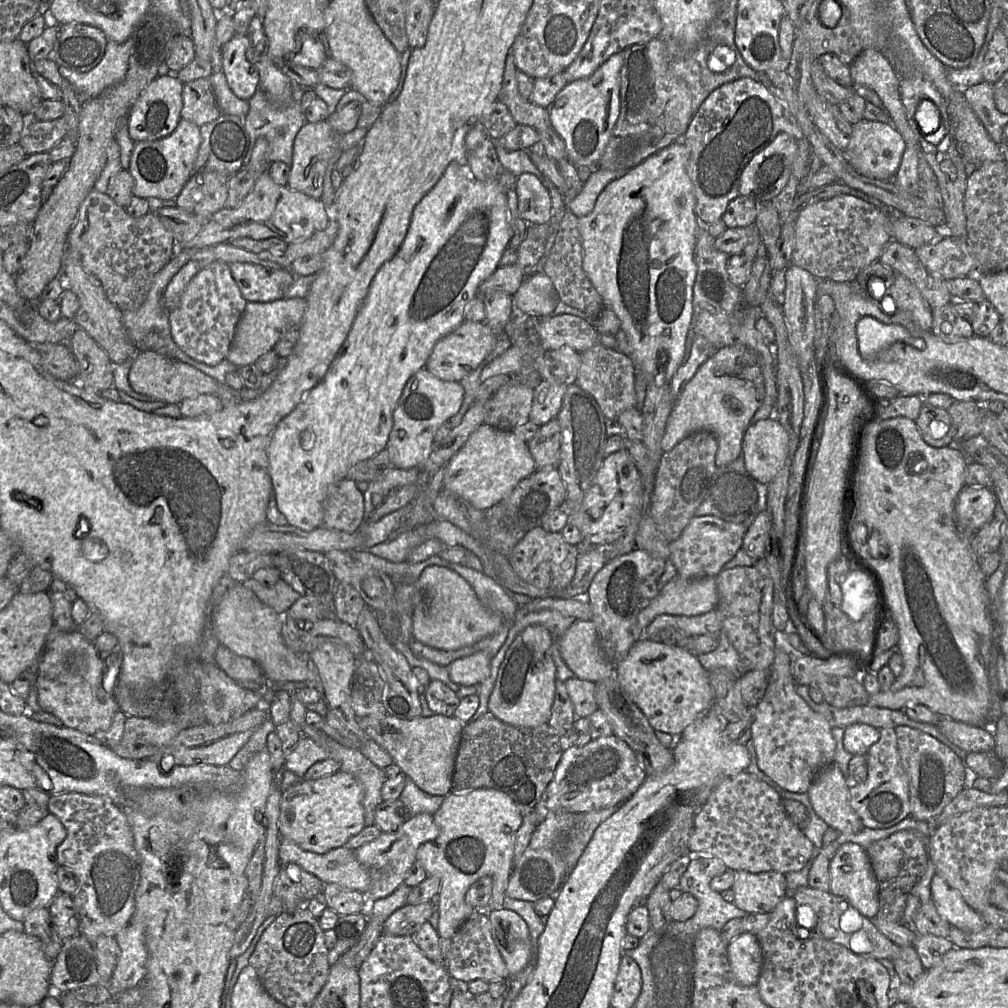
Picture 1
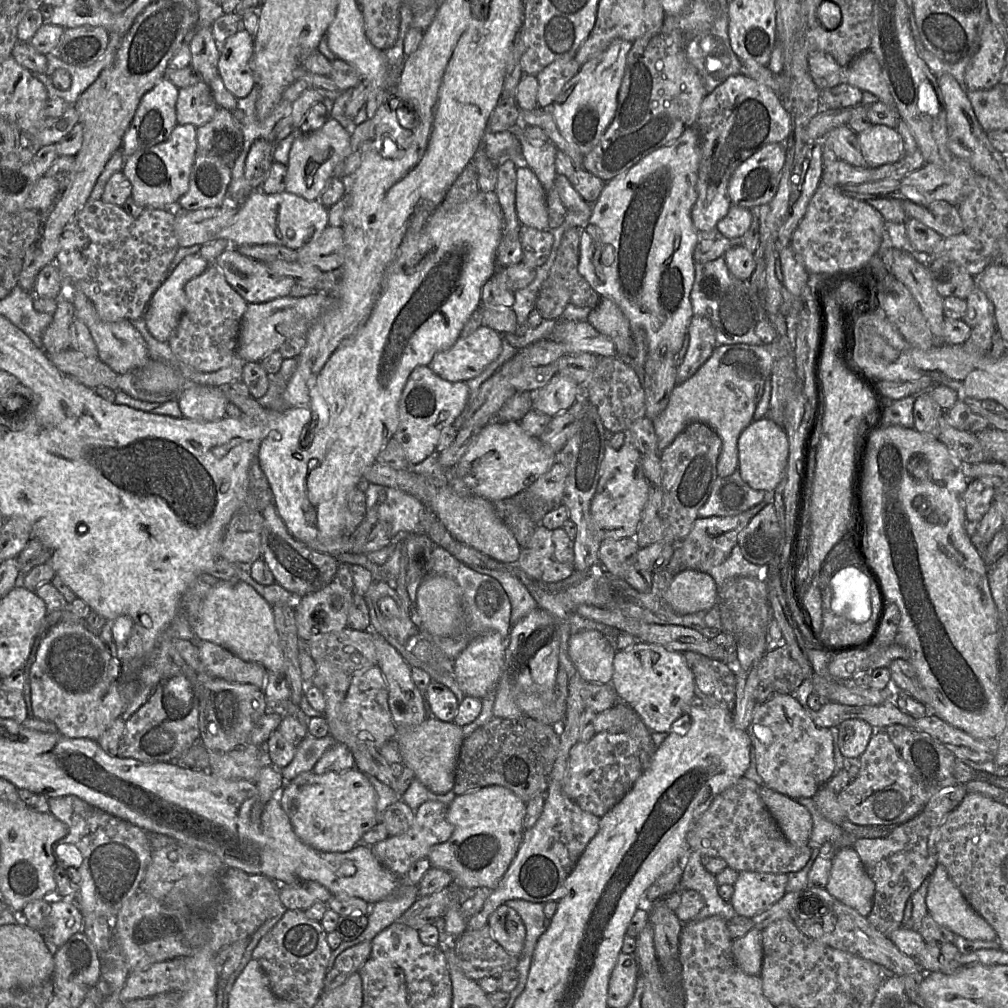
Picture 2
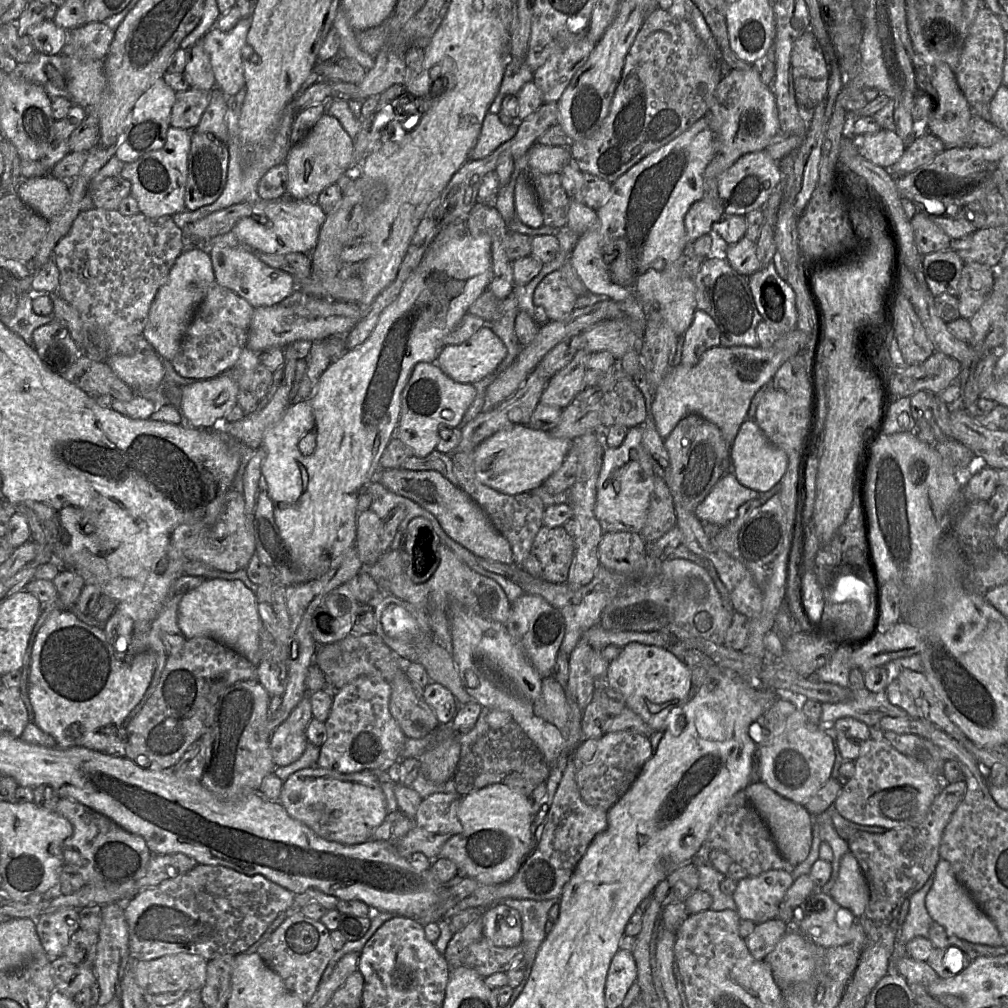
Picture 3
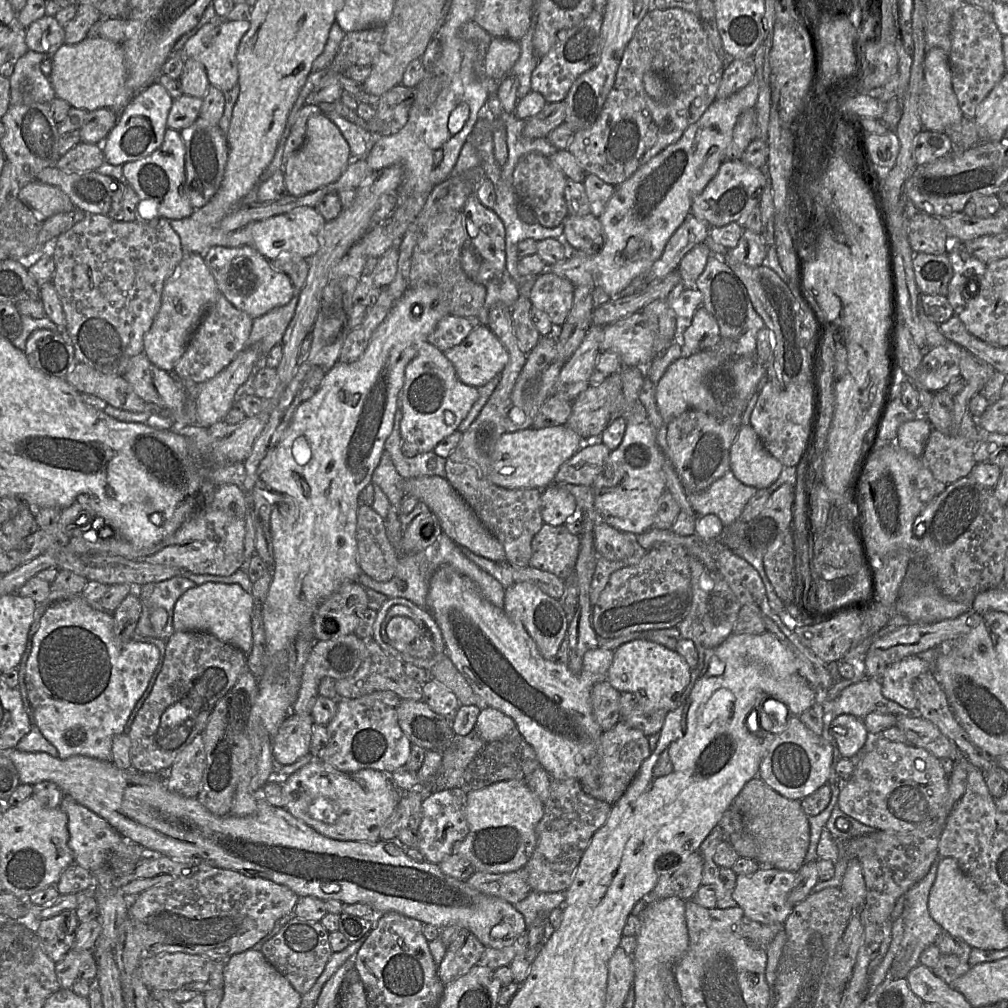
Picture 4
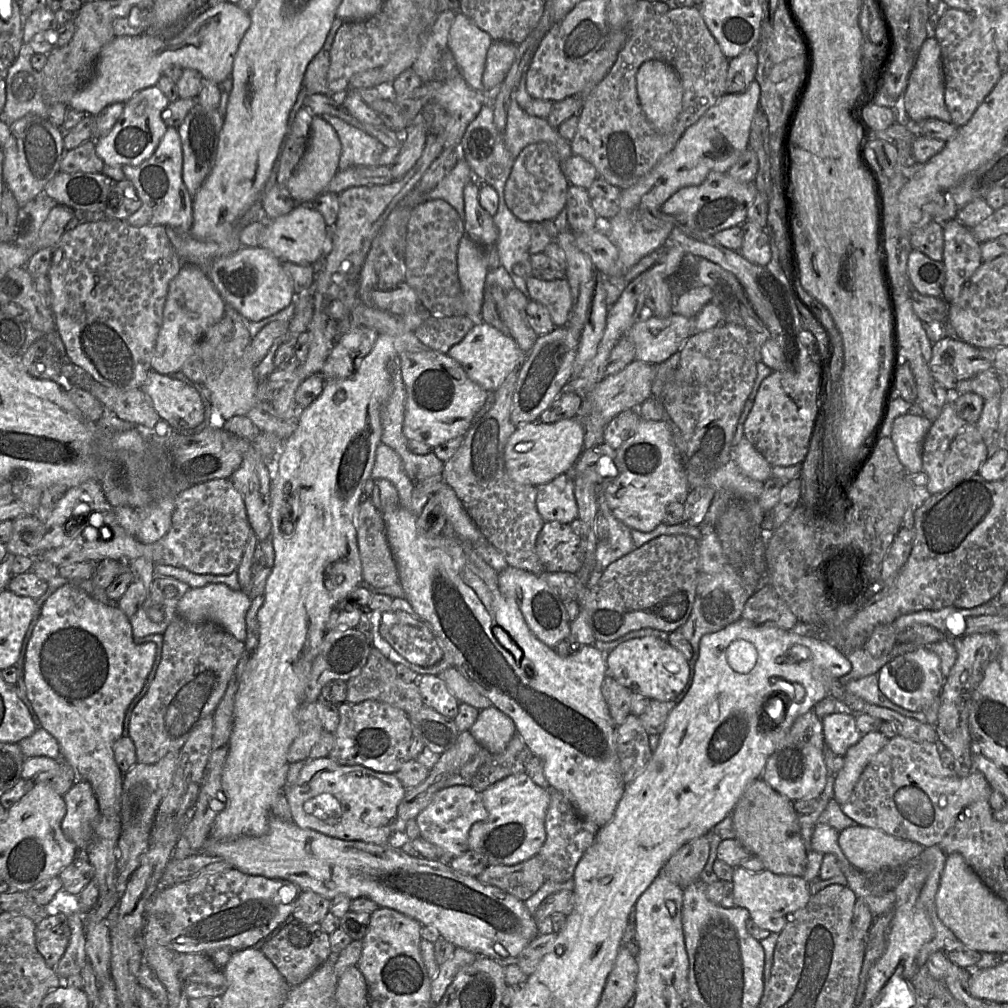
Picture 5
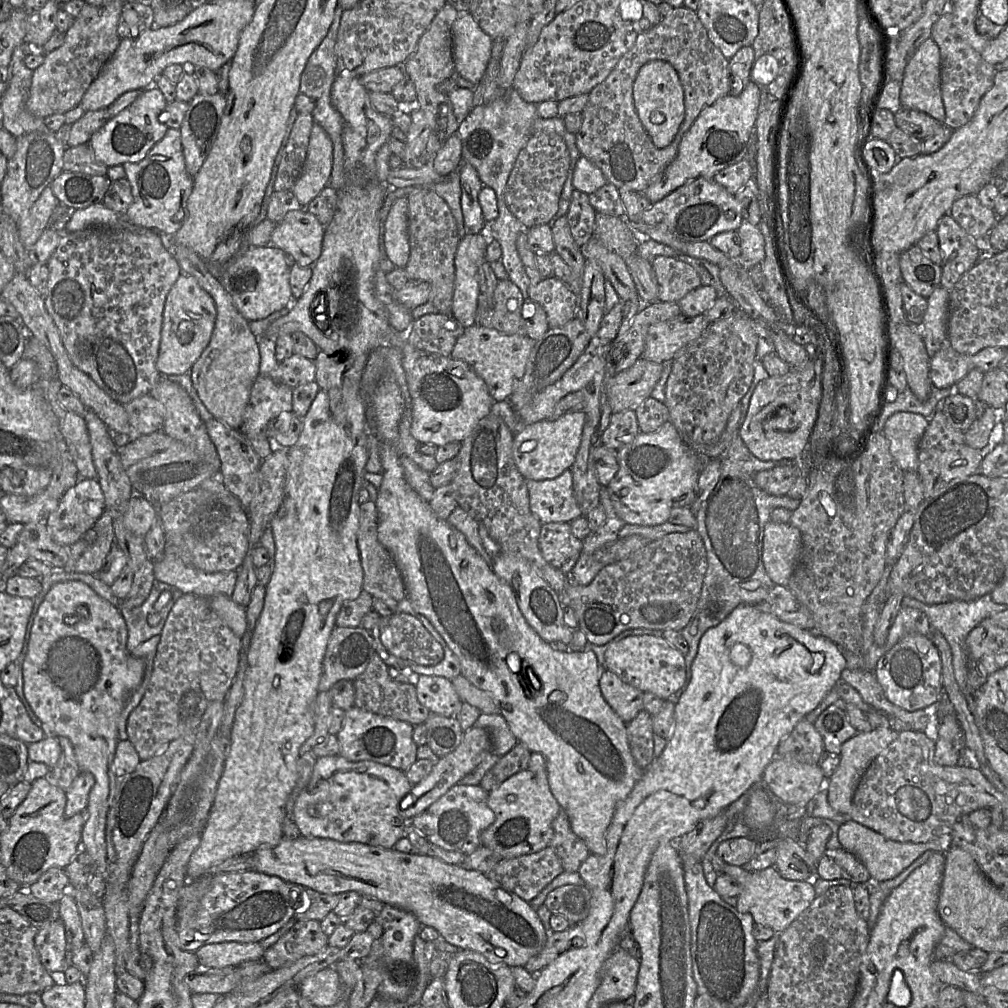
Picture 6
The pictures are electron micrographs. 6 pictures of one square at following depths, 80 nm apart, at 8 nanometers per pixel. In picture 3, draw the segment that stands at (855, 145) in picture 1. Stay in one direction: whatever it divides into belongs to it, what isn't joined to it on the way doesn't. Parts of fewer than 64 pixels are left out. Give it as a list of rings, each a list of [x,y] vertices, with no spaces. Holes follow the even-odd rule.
[[[881,129],[879,132],[858,136],[863,156],[876,165],[891,168],[906,151],[906,143],[896,131]]]

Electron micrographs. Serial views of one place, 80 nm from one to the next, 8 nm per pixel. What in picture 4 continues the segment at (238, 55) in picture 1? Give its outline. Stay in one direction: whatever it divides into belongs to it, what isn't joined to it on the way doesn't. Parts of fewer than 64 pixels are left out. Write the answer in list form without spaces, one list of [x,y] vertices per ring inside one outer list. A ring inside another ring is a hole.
[[[216,15],[186,41],[181,54],[203,64],[210,85],[227,92],[238,83],[237,49],[249,27],[250,21],[247,19],[231,21]]]

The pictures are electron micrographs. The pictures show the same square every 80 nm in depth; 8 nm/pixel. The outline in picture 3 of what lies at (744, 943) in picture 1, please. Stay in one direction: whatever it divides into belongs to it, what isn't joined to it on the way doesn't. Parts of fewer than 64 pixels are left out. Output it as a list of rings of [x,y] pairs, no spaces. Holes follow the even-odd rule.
[[[771,919],[758,923],[744,941],[751,955],[756,960],[763,960],[787,931],[788,924],[778,919]]]

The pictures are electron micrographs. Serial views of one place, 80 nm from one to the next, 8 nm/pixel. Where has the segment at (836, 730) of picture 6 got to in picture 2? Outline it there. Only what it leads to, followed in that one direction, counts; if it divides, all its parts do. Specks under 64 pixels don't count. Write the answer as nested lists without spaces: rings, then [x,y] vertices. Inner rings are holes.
[[[849,719],[838,725],[838,744],[845,758],[856,759],[867,748],[874,727],[863,720]]]

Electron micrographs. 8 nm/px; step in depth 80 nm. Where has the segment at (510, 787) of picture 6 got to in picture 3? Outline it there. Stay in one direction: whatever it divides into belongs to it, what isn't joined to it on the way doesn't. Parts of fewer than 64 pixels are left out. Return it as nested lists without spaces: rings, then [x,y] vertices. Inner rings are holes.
[[[491,784],[461,797],[458,818],[463,831],[442,846],[439,858],[446,858],[461,868],[466,877],[486,885],[499,885],[511,879],[519,870],[532,845],[531,826],[535,817],[529,796],[505,784]]]

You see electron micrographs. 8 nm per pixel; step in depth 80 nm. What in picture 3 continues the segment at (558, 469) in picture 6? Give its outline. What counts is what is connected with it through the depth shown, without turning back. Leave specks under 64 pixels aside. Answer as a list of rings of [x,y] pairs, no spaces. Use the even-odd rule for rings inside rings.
[[[526,425],[500,430],[474,450],[474,468],[478,480],[484,485],[507,495],[530,492],[559,469],[567,457],[573,440],[555,438],[549,431],[537,431]]]

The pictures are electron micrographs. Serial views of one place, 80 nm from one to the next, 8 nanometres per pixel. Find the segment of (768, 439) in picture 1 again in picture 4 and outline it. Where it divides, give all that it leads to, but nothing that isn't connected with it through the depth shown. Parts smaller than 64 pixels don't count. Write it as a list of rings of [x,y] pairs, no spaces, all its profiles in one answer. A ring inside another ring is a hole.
[[[750,424],[740,426],[730,448],[730,469],[747,486],[769,488],[779,477],[783,464],[763,446]]]

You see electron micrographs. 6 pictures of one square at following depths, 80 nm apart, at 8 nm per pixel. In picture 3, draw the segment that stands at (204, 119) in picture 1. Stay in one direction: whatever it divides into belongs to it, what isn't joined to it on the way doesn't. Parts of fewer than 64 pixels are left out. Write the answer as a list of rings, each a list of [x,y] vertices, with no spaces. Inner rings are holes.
[[[189,88],[176,92],[170,117],[170,126],[194,131],[207,108],[210,92]]]

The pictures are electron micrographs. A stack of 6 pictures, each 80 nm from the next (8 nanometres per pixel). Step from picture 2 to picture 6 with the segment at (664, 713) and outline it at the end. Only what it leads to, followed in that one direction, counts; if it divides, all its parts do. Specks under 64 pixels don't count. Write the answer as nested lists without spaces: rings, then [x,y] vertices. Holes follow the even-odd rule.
[[[628,636],[612,644],[604,655],[604,669],[615,673],[624,682],[644,693],[668,700],[683,685],[686,679],[684,655],[662,636]]]

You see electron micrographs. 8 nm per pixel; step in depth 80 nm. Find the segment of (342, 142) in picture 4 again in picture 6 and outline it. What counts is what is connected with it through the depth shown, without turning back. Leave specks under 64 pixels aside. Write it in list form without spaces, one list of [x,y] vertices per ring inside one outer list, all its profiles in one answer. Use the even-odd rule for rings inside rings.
[[[314,122],[302,171],[291,189],[303,207],[306,207],[328,186],[332,160],[332,140],[326,131]]]

